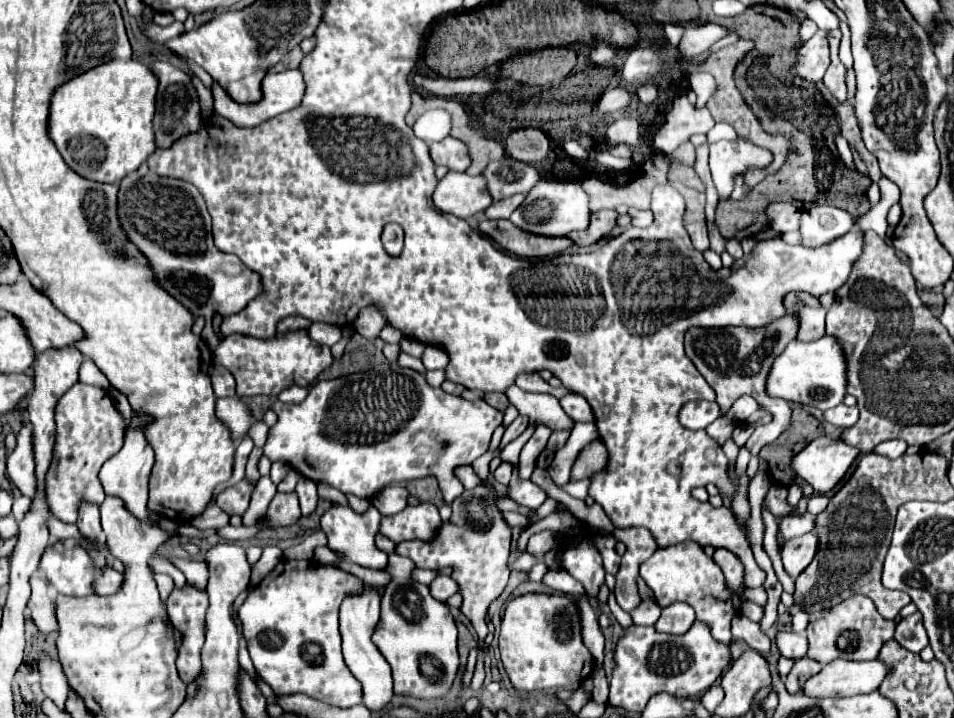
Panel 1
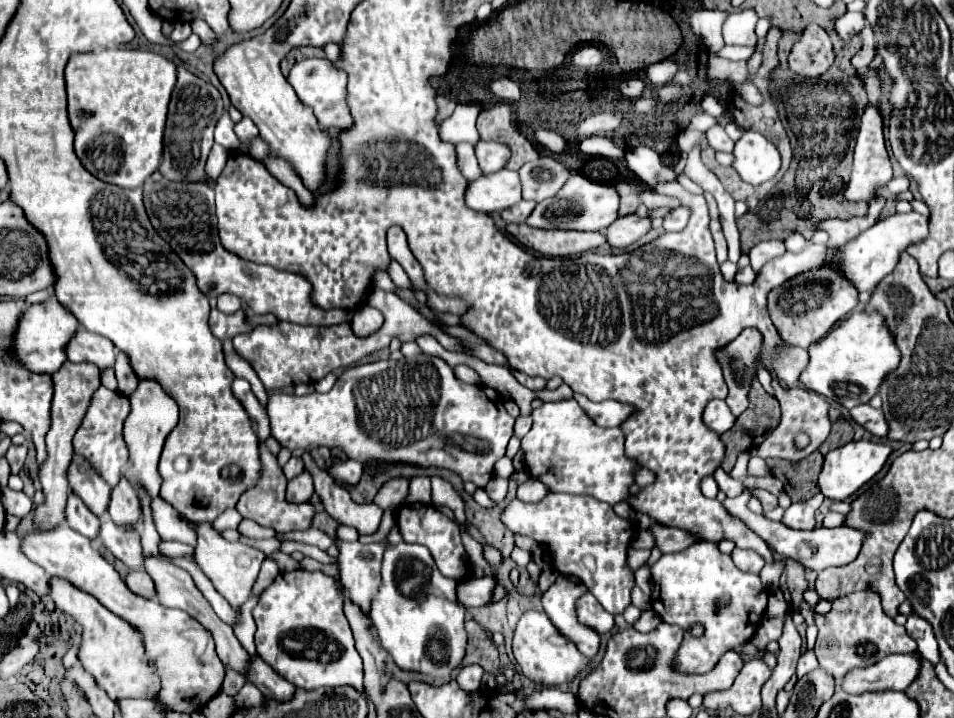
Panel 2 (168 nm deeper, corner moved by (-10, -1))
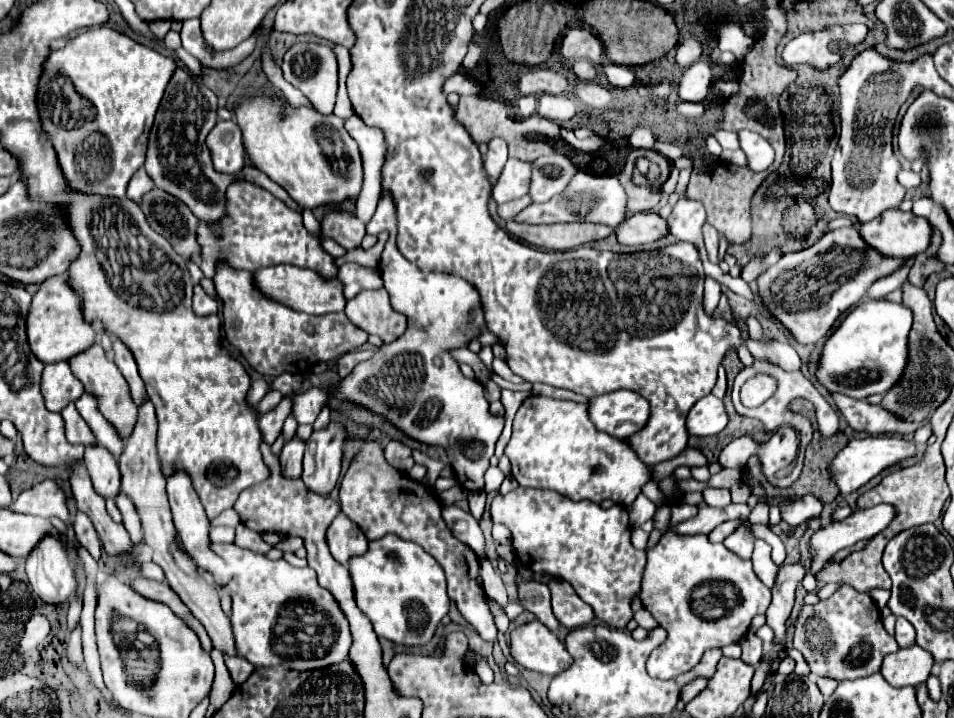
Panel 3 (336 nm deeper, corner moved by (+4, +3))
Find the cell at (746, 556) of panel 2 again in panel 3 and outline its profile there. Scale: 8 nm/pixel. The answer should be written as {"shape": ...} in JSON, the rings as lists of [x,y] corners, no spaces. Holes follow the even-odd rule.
{"shape":[[[740,527],[730,537],[724,539],[724,547],[732,549],[732,553],[736,553],[738,557],[750,559],[752,557],[752,547],[754,547],[754,535],[746,527]]]}

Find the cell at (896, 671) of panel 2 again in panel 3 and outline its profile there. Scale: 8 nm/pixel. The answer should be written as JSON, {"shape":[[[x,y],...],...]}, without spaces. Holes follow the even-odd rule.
{"shape":[[[910,647],[884,657],[880,673],[892,687],[914,687],[928,679],[928,675],[932,673],[932,665],[934,659],[928,651],[920,647]]]}

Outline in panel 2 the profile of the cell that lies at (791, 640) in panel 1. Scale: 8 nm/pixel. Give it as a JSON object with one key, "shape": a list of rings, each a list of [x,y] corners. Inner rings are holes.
{"shape":[[[806,651],[806,653],[800,657],[800,661],[798,661],[798,669],[796,669],[796,675],[798,675],[798,677],[802,677],[802,675],[806,675],[806,673],[814,671],[816,667],[818,667],[816,655],[814,655],[812,651]]]}

